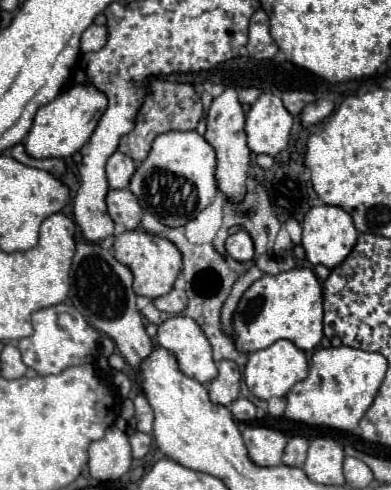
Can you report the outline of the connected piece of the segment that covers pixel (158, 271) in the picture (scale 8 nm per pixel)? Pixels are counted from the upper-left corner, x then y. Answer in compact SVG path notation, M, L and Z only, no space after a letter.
M124 231L122 235L118 235L114 241L114 257L120 263L130 267L130 271L134 275L136 295L144 295L150 299L166 295L172 289L172 285L182 269L182 255L176 249L176 245L158 235L156 235L156 243L154 243L154 235L144 233L144 231Z

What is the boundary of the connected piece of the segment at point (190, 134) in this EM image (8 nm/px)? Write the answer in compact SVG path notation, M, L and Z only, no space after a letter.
M168 131L154 139L150 155L138 165L136 173L132 175L130 191L136 195L140 207L146 213L154 215L160 223L164 223L166 227L182 227L214 201L214 197L216 197L214 169L216 169L216 153L202 135L198 135L196 131L186 131L186 133Z

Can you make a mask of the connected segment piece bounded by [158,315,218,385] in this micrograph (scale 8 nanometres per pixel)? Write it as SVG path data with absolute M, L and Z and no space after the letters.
M186 315L166 319L158 327L158 345L170 349L178 357L180 369L202 385L210 383L218 375L212 347L194 319Z

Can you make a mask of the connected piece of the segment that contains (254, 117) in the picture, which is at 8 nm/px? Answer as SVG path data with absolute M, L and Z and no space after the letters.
M262 93L246 115L246 137L248 149L256 155L268 153L276 157L288 145L292 115L282 105L282 99L270 93Z

